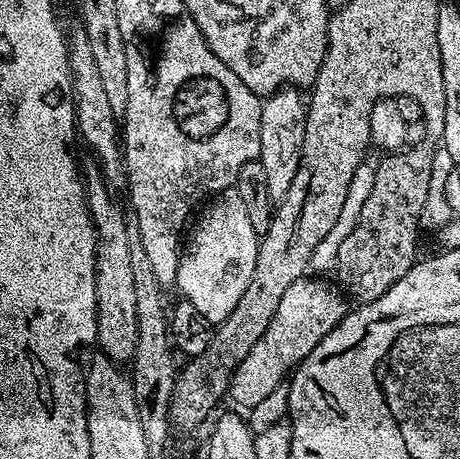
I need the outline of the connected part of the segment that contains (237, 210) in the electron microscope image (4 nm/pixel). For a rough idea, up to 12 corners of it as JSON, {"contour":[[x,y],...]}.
{"contour":[[235,187],[182,244],[174,288],[215,326],[230,318],[260,237]]}

